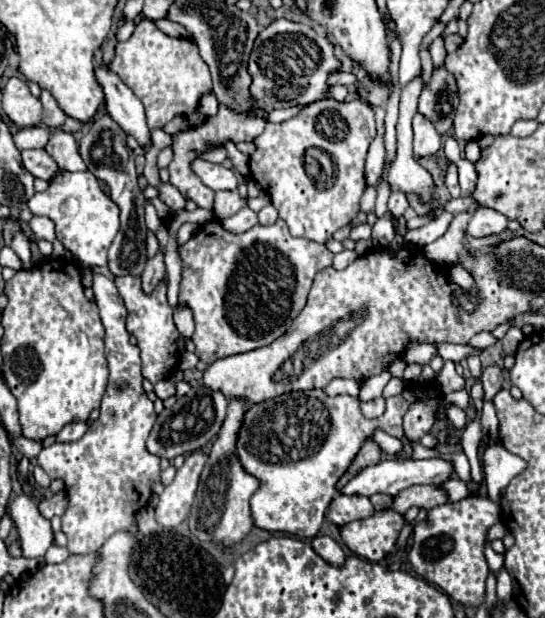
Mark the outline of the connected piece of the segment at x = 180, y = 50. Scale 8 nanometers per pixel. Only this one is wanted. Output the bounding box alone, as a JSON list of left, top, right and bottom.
[108,21,210,127]

